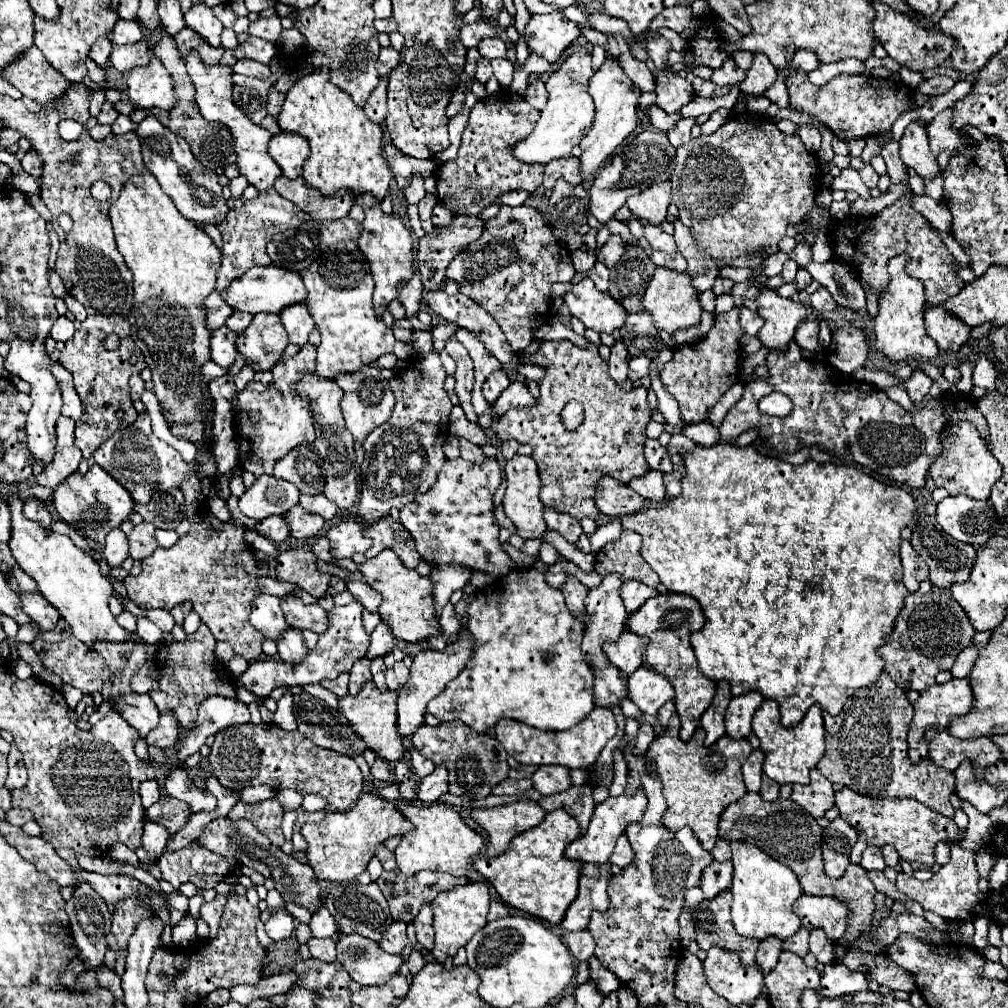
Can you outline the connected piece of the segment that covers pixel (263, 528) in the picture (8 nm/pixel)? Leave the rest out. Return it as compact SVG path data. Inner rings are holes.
M284 515L280 517L266 517L264 521L258 521L254 527L260 535L272 539L274 543L282 543L288 539L288 521L284 521Z

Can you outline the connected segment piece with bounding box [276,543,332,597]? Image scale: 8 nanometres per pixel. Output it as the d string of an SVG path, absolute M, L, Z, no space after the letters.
M296 545L294 549L282 551L276 559L276 573L282 581L300 585L312 597L322 597L330 585L330 573L322 573L316 565L318 557L308 545Z

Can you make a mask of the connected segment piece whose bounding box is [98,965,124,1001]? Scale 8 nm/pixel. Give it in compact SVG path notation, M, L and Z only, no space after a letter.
M100 965L100 967L98 967L98 985L110 989L112 995L114 995L118 1001L122 1001L124 993L122 993L122 987L120 987L120 977L118 977L114 971L110 971L106 965Z

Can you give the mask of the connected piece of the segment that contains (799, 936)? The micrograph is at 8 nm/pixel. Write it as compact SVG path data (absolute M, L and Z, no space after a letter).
M800 927L798 933L794 933L794 937L788 937L784 941L782 947L788 949L788 951L794 951L800 957L804 957L808 953L808 937L810 937L810 931L804 929L804 927Z

